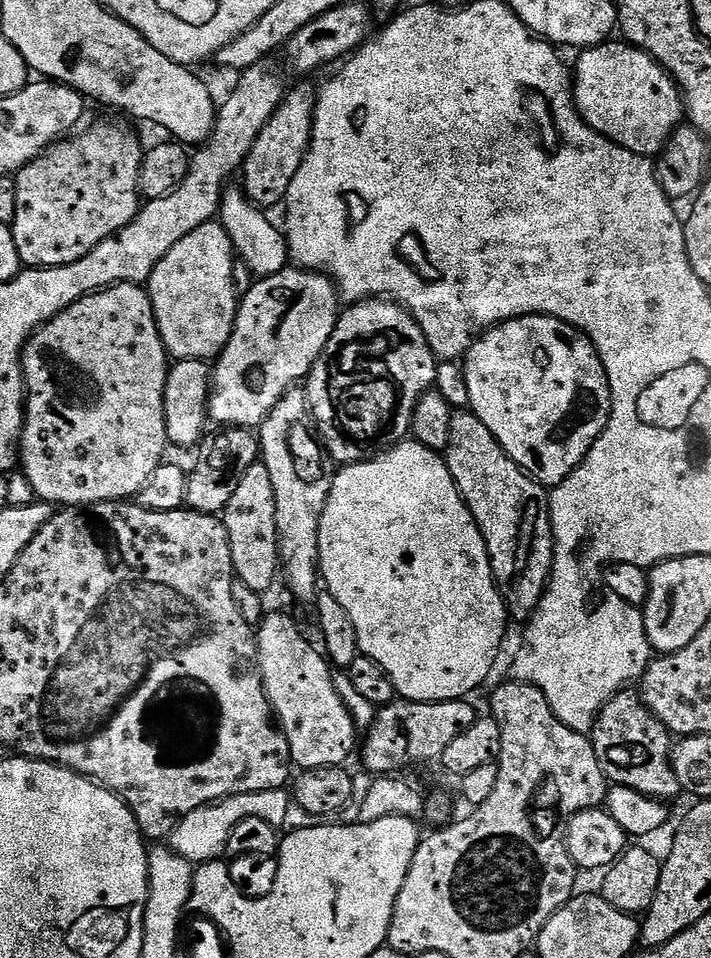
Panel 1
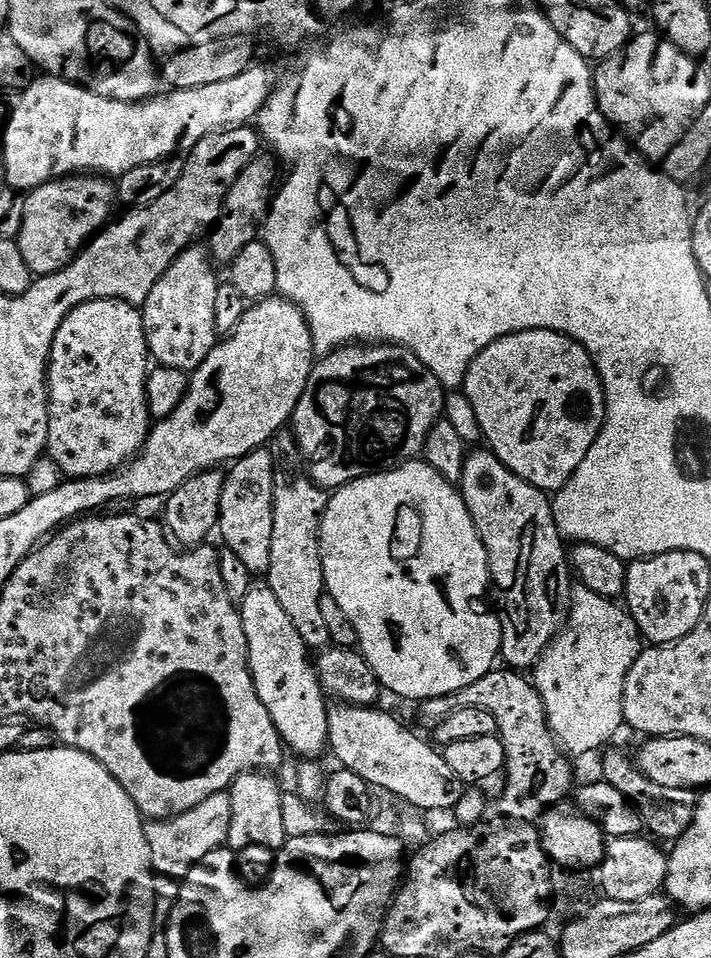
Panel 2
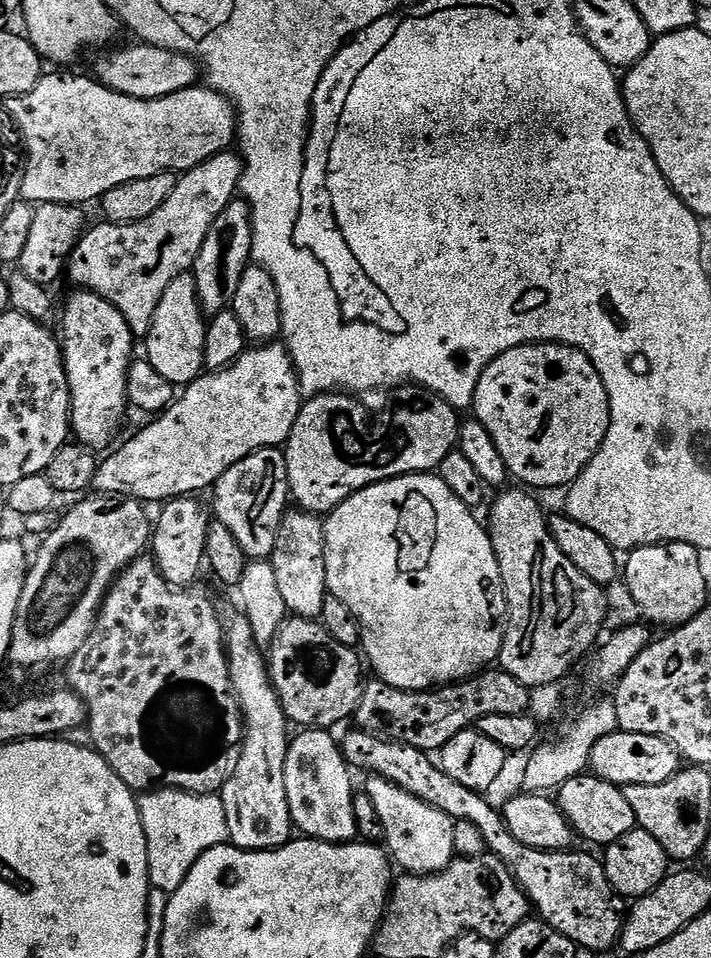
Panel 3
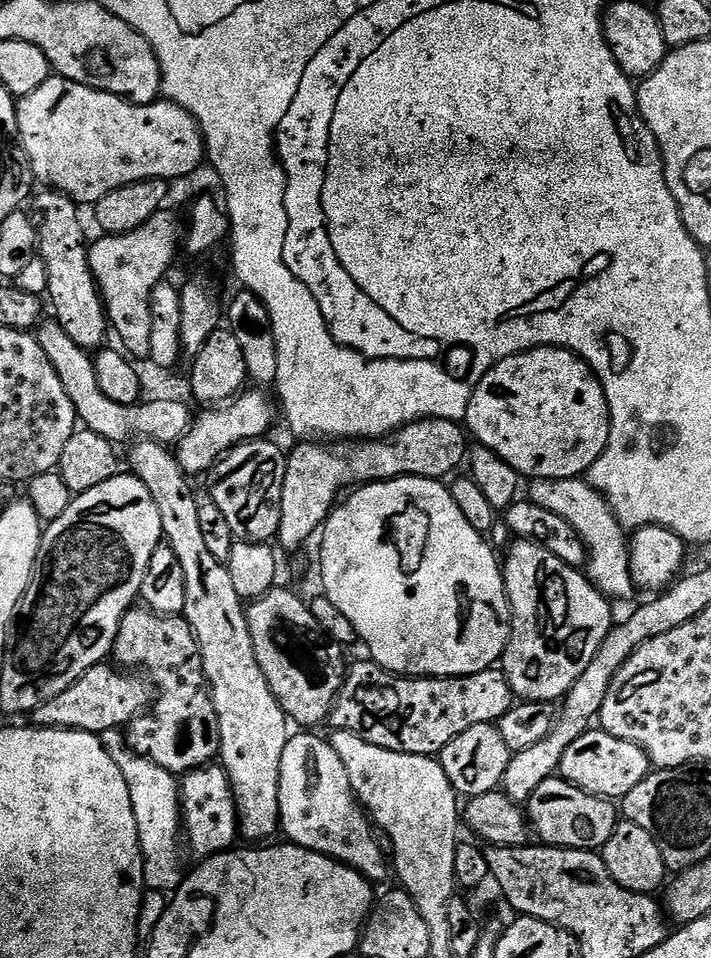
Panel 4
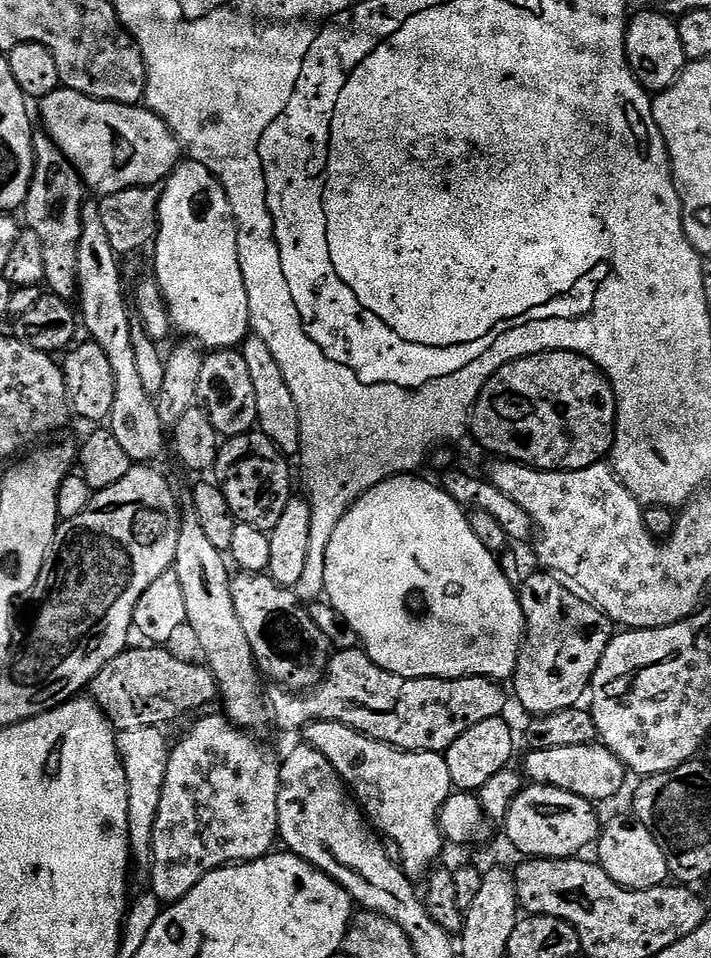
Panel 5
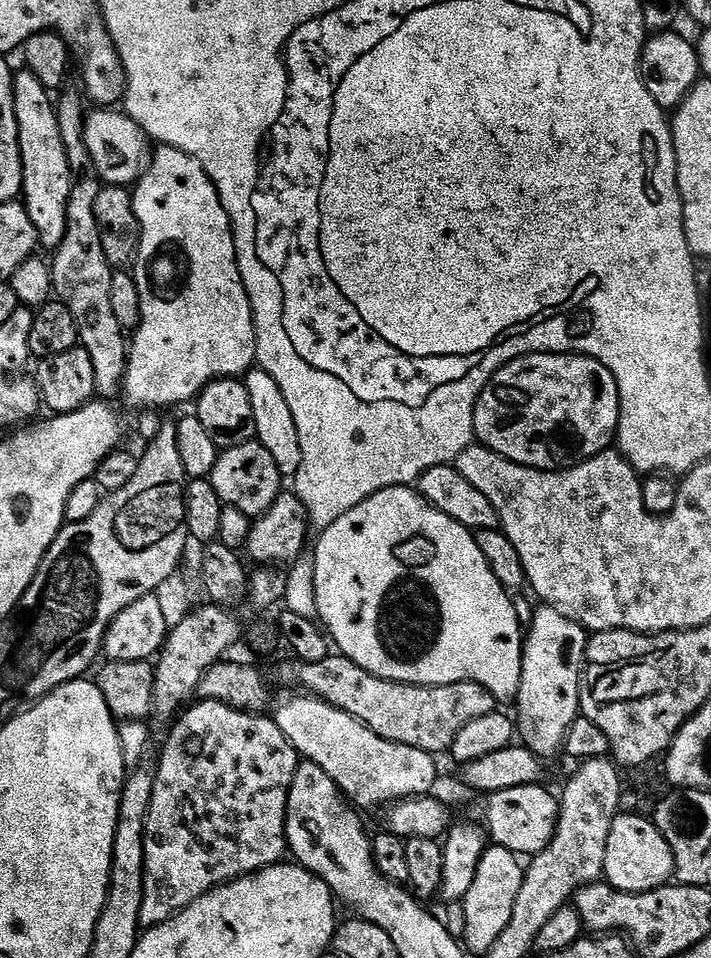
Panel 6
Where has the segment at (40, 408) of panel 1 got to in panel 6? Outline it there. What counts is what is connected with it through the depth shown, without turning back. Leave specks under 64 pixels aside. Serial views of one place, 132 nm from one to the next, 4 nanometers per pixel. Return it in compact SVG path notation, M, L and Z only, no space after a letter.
M27 70L17 71L12 77L12 85L24 179L22 203L30 214L30 222L34 222L39 247L55 250L60 247L62 238L66 238L68 203L74 179L66 158L66 142L62 142L53 93L42 86L36 75Z

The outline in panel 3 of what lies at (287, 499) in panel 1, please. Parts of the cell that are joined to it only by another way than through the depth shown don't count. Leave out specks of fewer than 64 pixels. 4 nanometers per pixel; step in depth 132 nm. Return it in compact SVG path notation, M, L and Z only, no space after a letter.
M303 510L285 511L278 526L278 538L270 557L278 591L289 613L301 620L316 620L322 614L322 602L329 595L326 582L326 546L324 520L317 513Z

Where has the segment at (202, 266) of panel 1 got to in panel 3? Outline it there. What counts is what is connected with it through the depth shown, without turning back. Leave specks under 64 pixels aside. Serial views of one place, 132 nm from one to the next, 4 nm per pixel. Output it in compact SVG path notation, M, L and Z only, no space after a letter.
M184 272L170 286L166 286L166 294L158 302L158 310L154 310L154 322L150 322L150 330L143 337L143 355L173 386L187 386L194 383L205 371L204 355L206 354L206 330L208 325L200 303L198 302L198 286L191 272Z

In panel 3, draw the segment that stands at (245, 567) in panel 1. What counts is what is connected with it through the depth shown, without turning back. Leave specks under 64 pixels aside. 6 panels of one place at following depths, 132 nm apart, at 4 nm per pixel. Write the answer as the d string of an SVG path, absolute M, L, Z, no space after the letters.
M263 448L230 466L214 486L215 519L222 522L238 538L249 561L268 560L278 538L278 526L290 504L286 458L280 448Z

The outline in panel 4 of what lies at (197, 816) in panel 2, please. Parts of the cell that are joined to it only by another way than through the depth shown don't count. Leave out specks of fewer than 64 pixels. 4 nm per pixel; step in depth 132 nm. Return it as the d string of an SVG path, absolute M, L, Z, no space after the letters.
M111 728L99 733L99 737L110 758L114 758L118 770L122 770L122 778L126 778L126 790L130 790L130 806L134 806L134 822L138 822L138 842L144 859L145 889L149 892L175 893L186 875L186 868L180 865L182 817L177 777L153 760L139 756L128 746L121 729Z

